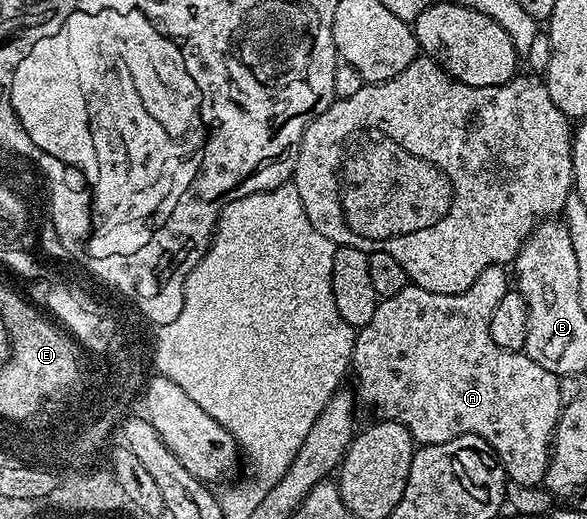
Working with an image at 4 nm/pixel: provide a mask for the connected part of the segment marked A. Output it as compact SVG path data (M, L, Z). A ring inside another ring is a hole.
M488 267L475 277L475 281L461 295L436 295L422 287L406 285L395 293L395 297L387 297L378 302L375 309L375 317L366 327L357 331L357 340L351 360L352 378L357 378L357 387L355 386L355 395L358 400L361 399L369 407L374 407L378 411L380 418L385 421L401 423L411 433L414 444L424 445L426 443L442 443L451 441L460 435L478 435L487 441L487 445L497 456L501 466L505 468L505 474L509 483L518 483L520 486L537 487L544 480L545 471L549 468L549 457L551 454L551 444L553 441L553 430L557 428L557 419L561 416L563 398L561 399L562 380L558 376L547 373L543 365L535 365L531 357L524 353L516 351L504 351L491 341L491 313L495 313L495 305L511 290L511 279L505 276L506 268Z

